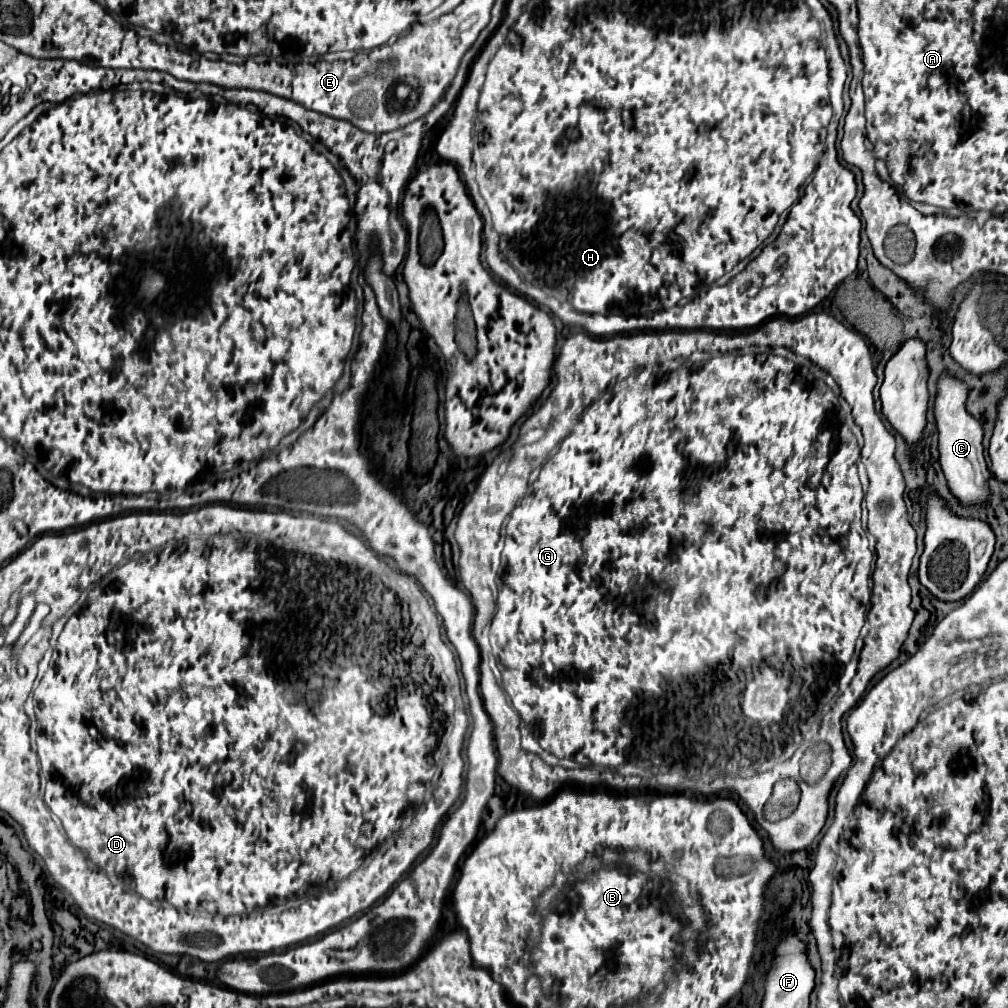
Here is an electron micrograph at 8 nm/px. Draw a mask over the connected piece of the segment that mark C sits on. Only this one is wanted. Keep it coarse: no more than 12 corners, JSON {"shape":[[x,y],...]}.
{"shape":[[936,380],[940,466],[950,490],[986,504],[982,424],[966,410],[968,384]]}

